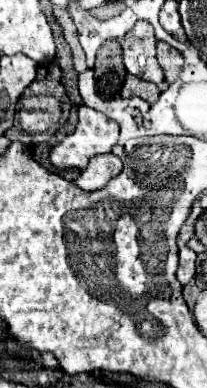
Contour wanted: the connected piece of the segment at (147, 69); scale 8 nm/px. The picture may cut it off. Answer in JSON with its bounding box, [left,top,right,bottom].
[122,22,164,84]

